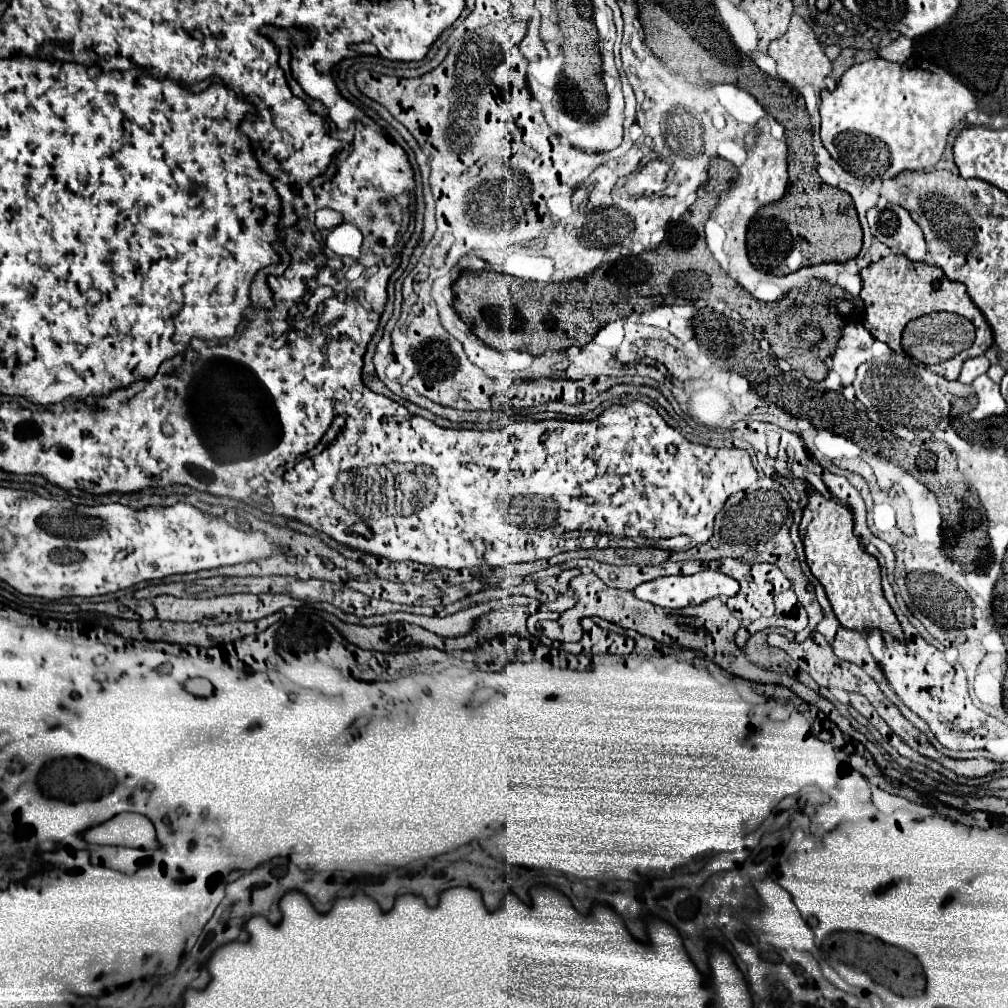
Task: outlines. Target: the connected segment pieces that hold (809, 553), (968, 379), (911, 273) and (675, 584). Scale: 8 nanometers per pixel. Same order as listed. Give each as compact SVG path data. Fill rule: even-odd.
M810 489L810 505L804 509L802 523L800 523L800 535L806 547L806 561L812 571L812 575L822 583L826 597L832 605L832 611L836 613L838 621L852 629L852 631L868 631L868 629L880 629L890 633L896 641L904 643L904 631L888 605L882 585L880 585L880 565L876 557L868 555L860 541L856 539L852 527L852 513L846 505L838 503L836 499L826 499L818 491Z
M984 355L966 359L964 365L962 365L962 371L960 371L960 375L958 375L958 381L960 381L960 383L972 383L978 375L986 373L988 367L990 367L990 361L988 361Z
M888 255L872 265L868 265L862 271L862 291L860 299L864 299L864 317L862 323L864 327L872 333L874 339L886 343L894 353L902 351L900 337L908 321L928 315L932 311L952 311L956 315L962 315L966 319L972 319L972 323L982 317L980 309L972 303L970 295L966 293L966 287L956 281L942 279L942 271L936 265L928 263L916 263L910 261L904 255ZM940 279L940 289L932 289L932 281ZM906 289L906 291L900 291Z
M700 571L692 577L658 577L654 581L642 583L634 589L634 595L638 599L644 599L648 603L660 605L660 607L670 607L670 609L680 609L680 607L694 607L700 605L712 597L734 597L740 591L740 585L736 579L720 573L720 571Z

